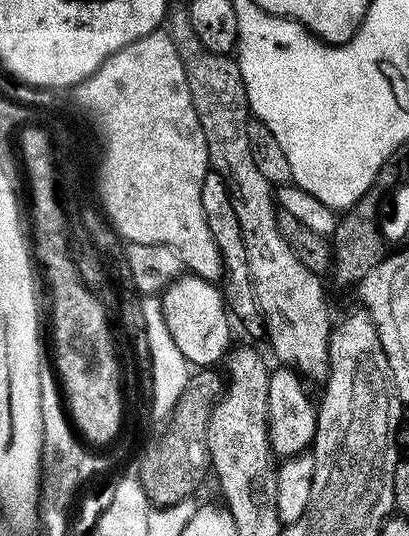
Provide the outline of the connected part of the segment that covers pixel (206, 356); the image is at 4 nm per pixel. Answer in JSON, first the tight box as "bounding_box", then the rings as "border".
{"bounding_box":[160,274,231,366],"border":[[[182,274],[165,289],[160,299],[167,328],[175,340],[175,345],[179,346],[180,353],[185,356],[188,363],[193,366],[220,365],[220,360],[222,363],[231,350],[231,343],[229,344],[229,320],[231,324],[231,316],[227,311],[222,289],[214,281],[205,280],[201,276]]]}

